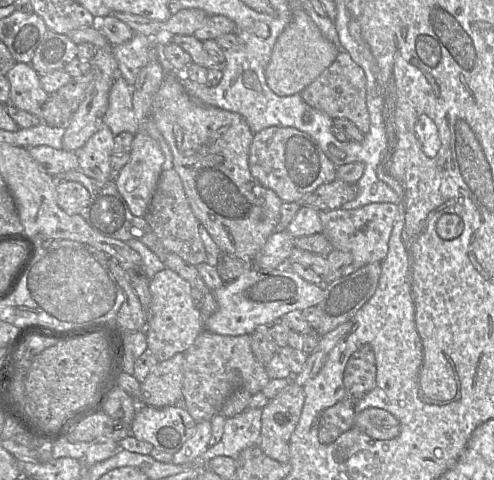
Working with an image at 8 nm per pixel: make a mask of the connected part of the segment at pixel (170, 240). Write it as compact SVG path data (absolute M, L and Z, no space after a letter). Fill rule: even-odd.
M175 168L162 171L144 218L166 250L194 266L207 262L207 253L199 232L200 222L191 209L182 180Z

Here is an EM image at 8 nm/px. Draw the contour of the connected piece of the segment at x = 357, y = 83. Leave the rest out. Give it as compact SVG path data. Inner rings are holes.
M340 50L334 62L299 93L304 102L333 118L346 118L366 134L370 129L370 116L366 104L366 77L348 52Z

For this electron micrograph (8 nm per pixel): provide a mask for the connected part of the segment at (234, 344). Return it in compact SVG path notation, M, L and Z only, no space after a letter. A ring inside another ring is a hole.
M204 329L184 353L183 407L197 423L211 421L219 414L227 398L237 388L243 387L254 395L271 380L266 368L255 358L248 334L227 336Z

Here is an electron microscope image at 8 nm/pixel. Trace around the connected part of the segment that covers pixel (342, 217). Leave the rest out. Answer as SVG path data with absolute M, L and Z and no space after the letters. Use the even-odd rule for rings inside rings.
M376 202L355 209L337 208L320 211L320 220L323 226L322 233L331 243L333 249L349 252L353 264L357 268L364 265L382 262L389 249L389 239L398 214L398 204Z

